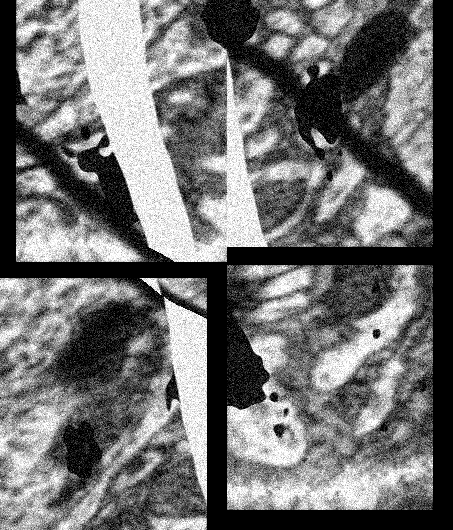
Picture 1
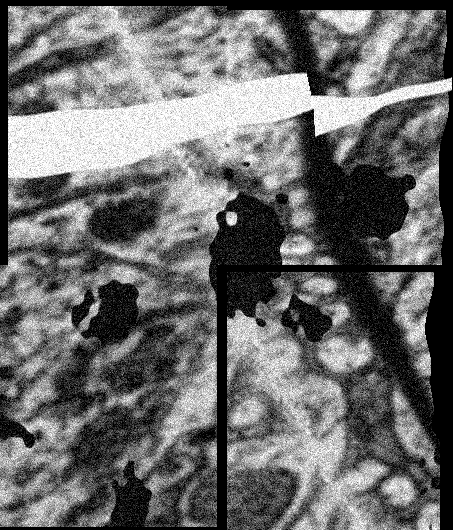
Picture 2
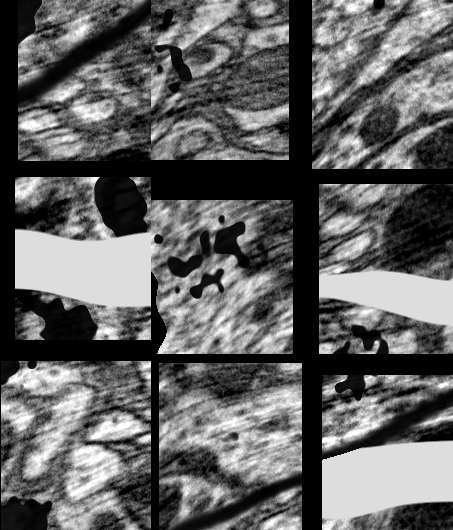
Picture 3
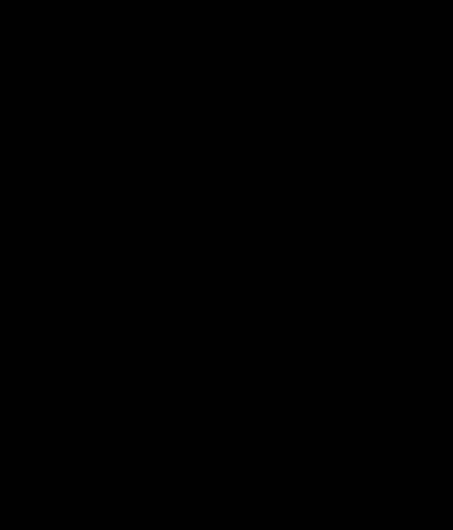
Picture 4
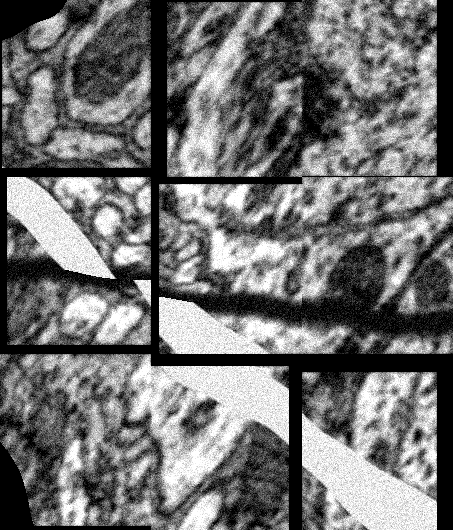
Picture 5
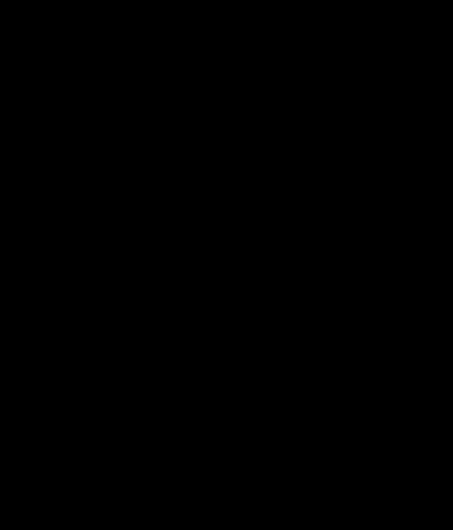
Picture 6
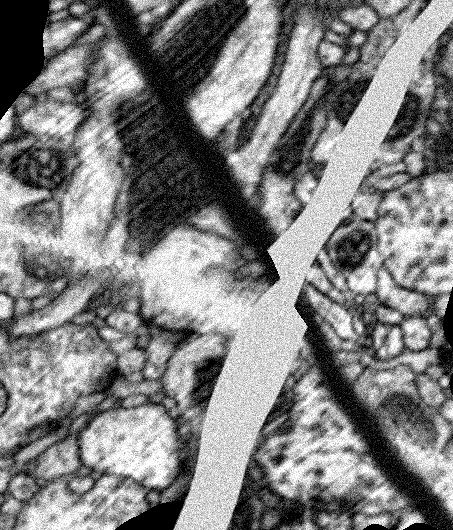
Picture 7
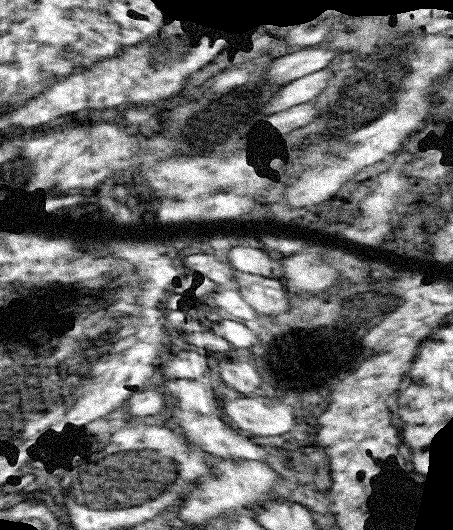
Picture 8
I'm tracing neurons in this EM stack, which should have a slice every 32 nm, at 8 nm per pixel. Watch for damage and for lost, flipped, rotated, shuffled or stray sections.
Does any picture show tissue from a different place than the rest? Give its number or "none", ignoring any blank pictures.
7

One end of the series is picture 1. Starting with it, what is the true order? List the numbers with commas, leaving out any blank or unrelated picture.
1, 8, 3, 5, 2

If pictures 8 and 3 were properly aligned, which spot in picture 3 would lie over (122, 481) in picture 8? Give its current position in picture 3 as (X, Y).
(270, 81)

